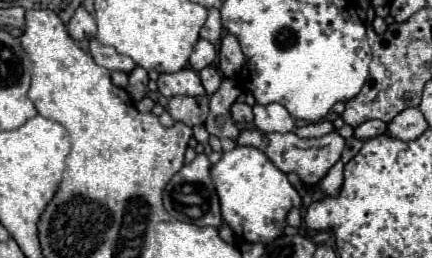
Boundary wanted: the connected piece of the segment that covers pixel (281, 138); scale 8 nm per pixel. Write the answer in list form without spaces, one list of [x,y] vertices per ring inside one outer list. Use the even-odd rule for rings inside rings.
[[[242,130],[240,136],[236,138],[236,144],[242,144],[242,146],[254,146],[258,150],[262,150],[276,168],[280,168],[282,172],[296,172],[300,176],[300,180],[304,184],[310,184],[310,186],[316,186],[324,174],[340,160],[340,154],[346,146],[346,140],[336,134],[336,132],[330,132],[322,138],[300,138],[296,136],[294,132],[288,132],[288,134],[262,134],[260,130]]]

